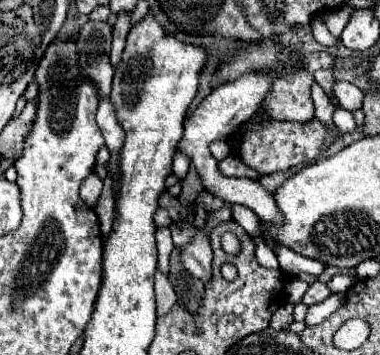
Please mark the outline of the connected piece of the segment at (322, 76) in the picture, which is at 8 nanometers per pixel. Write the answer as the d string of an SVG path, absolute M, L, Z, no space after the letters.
M318 70L316 74L314 74L314 80L324 88L324 92L328 94L328 96L332 96L332 84L334 84L334 76L332 76L332 72L330 70Z

